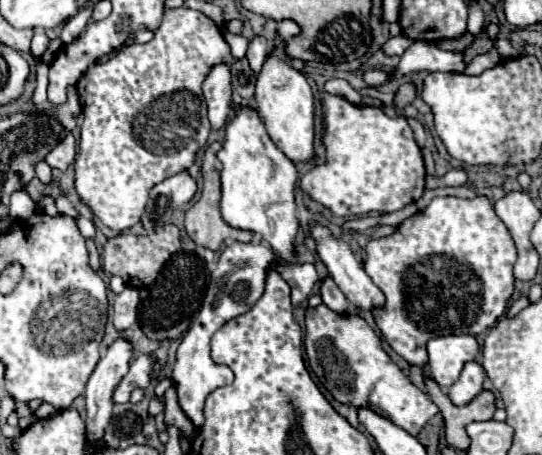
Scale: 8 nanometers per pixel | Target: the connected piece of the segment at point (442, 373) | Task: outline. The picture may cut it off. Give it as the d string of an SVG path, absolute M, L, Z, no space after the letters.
M443 335L427 343L429 369L441 387L453 385L465 363L475 361L481 347L473 335Z

